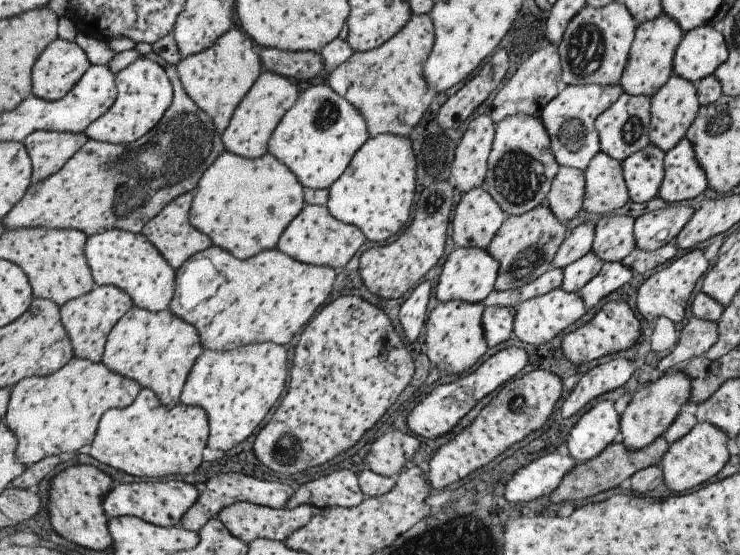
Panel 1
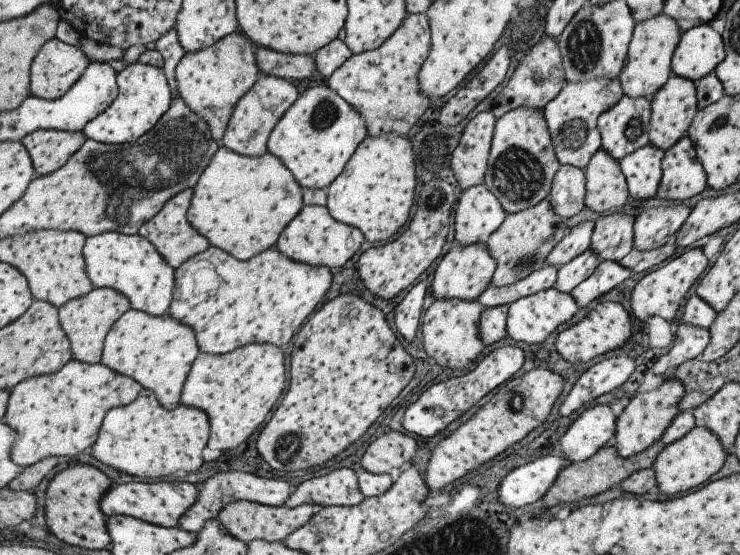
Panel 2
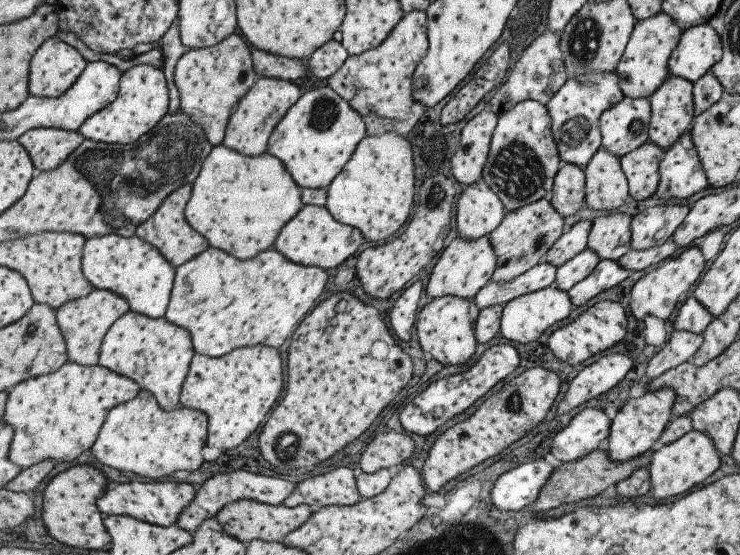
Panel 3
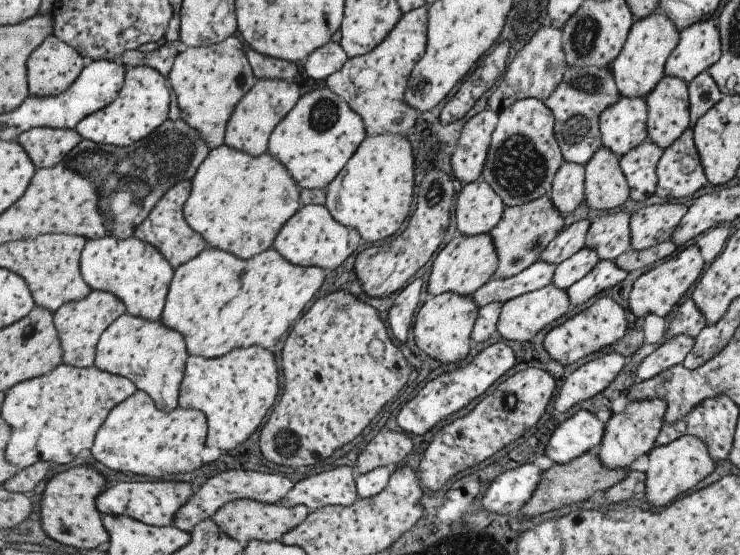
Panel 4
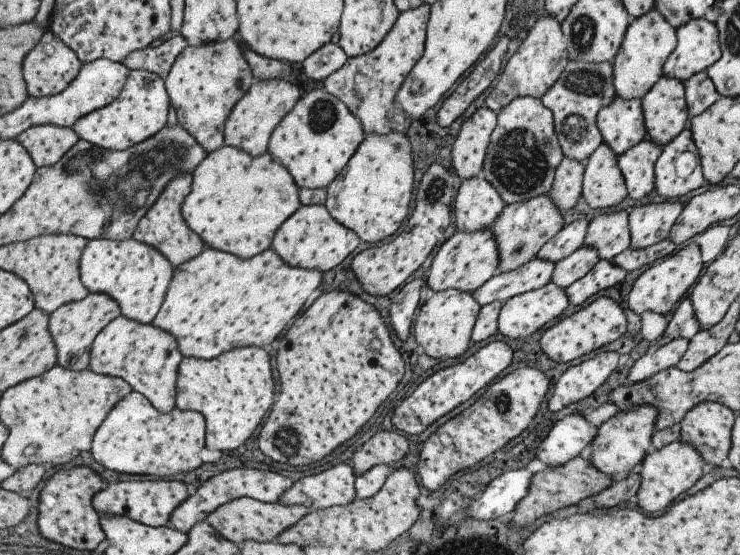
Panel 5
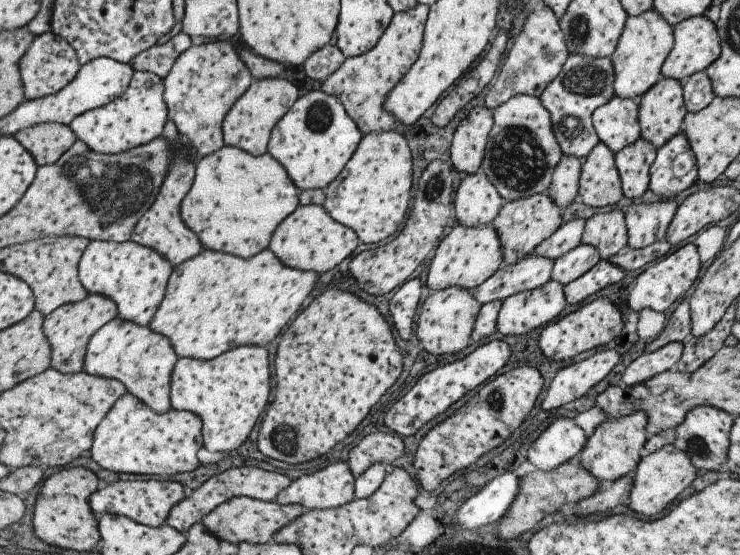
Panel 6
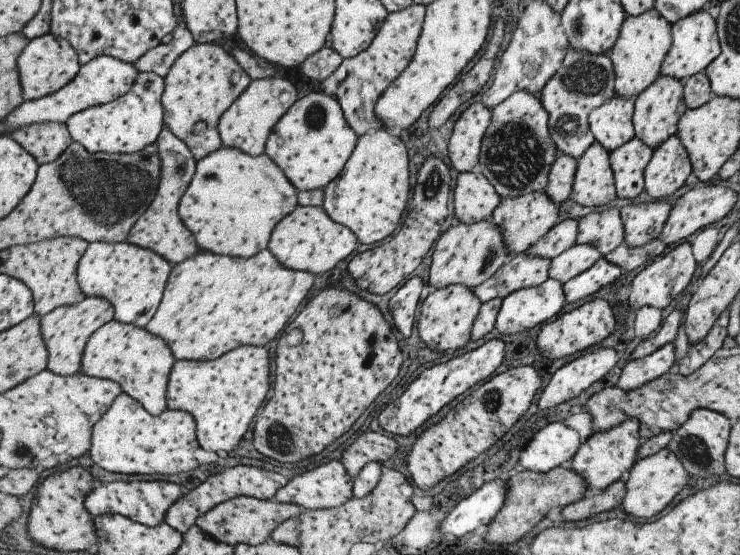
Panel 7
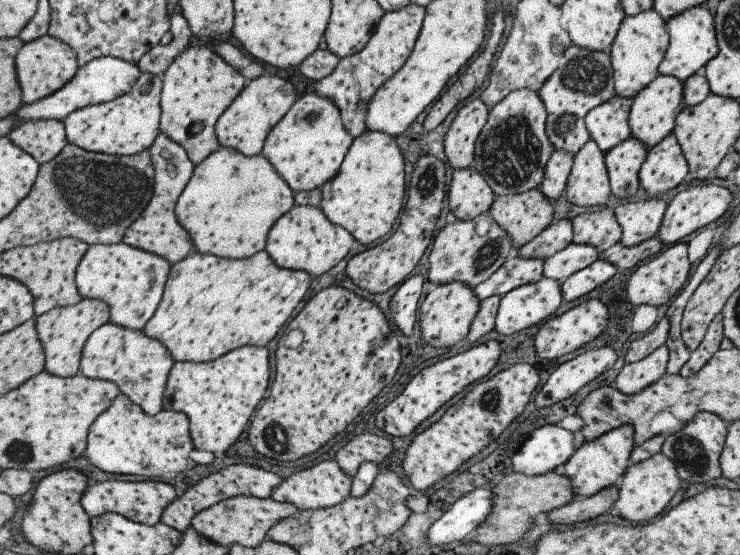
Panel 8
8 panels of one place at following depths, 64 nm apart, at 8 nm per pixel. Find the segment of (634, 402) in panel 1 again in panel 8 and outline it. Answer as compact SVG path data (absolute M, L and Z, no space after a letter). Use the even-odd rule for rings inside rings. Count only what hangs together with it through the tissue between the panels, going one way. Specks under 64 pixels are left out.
M624 424L608 430L600 437L578 443L574 453L564 462L563 475L569 478L573 494L576 498L588 497L605 487L615 484L615 480L624 474L628 458L634 447L634 428Z

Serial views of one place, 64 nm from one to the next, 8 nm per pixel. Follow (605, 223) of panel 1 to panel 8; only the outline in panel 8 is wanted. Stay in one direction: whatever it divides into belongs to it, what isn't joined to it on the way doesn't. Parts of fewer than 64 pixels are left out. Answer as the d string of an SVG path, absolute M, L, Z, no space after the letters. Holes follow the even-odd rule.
M610 207L597 208L597 212L577 215L570 221L575 244L591 245L600 253L620 240L621 229Z

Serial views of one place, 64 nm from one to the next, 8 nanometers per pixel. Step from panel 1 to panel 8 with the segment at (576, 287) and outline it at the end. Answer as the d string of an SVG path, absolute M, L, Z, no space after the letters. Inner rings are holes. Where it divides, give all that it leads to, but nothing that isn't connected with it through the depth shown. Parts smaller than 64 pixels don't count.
M571 242L563 250L544 259L543 277L562 283L568 276L589 266L598 258L598 253L591 245Z

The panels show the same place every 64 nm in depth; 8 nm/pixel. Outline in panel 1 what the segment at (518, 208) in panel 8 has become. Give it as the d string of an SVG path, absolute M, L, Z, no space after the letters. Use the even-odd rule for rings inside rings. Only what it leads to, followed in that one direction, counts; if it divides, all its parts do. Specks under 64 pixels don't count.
M544 202L523 214L505 217L500 229L485 248L489 256L498 264L494 289L506 291L521 288L548 271L553 267L552 258L561 242L564 241L566 232L566 225L553 216Z

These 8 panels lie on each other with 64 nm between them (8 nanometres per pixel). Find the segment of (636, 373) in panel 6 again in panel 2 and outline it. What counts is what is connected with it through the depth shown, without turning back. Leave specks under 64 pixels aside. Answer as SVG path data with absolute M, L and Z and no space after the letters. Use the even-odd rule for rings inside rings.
M685 323L674 326L674 336L669 351L661 355L652 368L653 374L663 374L667 368L679 366L689 359L699 358L703 349L709 344L710 334L706 328Z

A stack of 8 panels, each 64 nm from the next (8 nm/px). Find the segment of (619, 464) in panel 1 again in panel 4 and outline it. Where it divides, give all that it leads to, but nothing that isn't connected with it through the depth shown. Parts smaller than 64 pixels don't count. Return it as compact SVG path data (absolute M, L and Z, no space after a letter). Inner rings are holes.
M583 453L572 461L565 464L555 463L553 466L545 469L540 474L535 490L532 492L531 498L519 510L523 518L530 518L541 514L542 512L549 512L562 506L569 506L570 504L577 504L587 500L593 492L603 492L620 480L623 480L629 470L623 467L620 469L610 469L601 464L596 454Z

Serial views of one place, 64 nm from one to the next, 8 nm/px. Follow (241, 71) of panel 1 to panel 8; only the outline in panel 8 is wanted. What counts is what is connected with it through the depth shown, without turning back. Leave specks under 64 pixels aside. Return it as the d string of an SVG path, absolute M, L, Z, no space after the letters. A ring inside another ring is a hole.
M197 42L177 55L161 78L159 130L181 145L189 160L196 165L220 147L214 133L216 120L241 92L247 80L211 49L210 45ZM195 122L201 124L201 130L197 134L191 134L189 128Z

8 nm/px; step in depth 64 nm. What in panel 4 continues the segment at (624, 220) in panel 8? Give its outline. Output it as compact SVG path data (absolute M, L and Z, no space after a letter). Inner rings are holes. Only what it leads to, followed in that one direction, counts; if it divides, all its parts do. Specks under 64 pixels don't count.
M683 204L650 205L630 214L629 248L640 251L670 238L681 217L687 212Z

